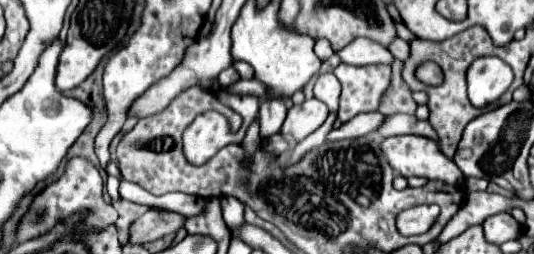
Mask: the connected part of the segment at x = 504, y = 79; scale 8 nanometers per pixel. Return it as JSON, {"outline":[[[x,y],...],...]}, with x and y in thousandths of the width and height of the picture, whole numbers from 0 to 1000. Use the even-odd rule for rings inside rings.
{"outline":[[[903,220],[880,252],[873,311],[880,402],[890,421],[904,421],[910,402],[925,402],[936,378],[936,362],[944,362],[955,339],[959,268],[929,220]],[[876,283],[903,283],[903,291],[876,299]]]}

